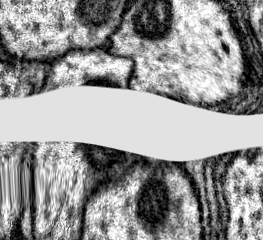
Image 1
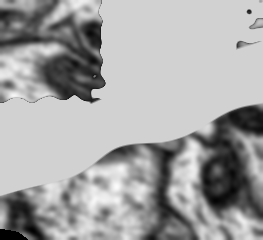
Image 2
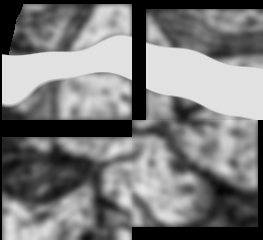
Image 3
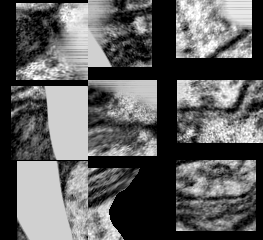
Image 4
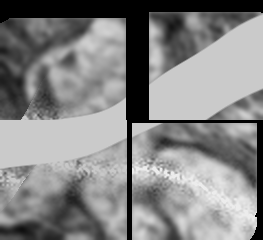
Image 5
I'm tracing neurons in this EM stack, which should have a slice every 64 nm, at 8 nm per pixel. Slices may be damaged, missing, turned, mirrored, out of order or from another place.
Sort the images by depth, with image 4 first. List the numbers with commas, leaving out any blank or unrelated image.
4, 3, 5, 2, 1

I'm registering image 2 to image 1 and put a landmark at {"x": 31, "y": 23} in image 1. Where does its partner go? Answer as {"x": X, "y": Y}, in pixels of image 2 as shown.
{"x": 103, "y": 213}

